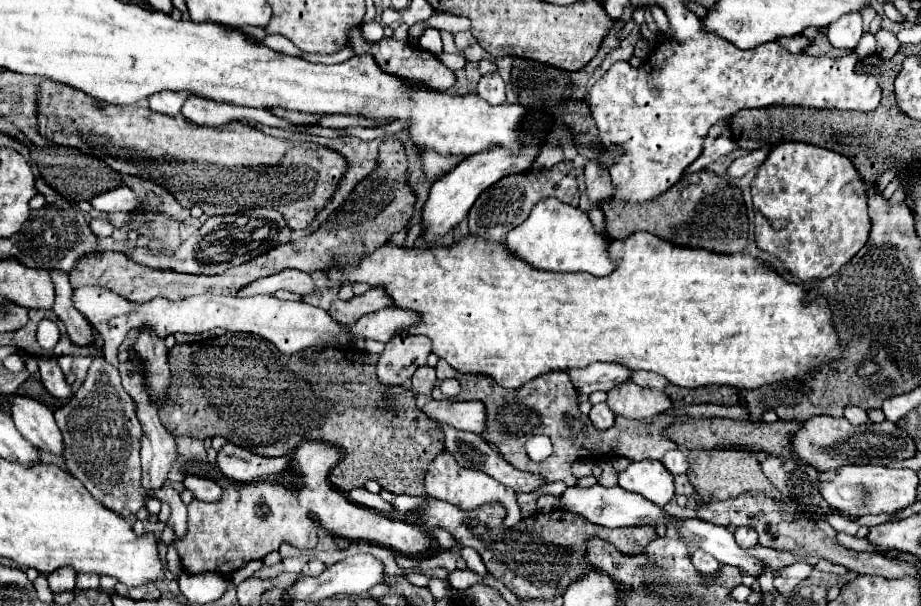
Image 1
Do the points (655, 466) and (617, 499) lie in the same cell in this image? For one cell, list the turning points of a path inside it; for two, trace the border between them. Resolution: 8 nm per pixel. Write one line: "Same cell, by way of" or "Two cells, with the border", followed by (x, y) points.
Two cells, with the border (617, 485), (623, 490), (638, 494), (638, 497), (643, 497), (644, 501), (653, 503), (655, 506), (658, 506), (658, 509), (664, 509)

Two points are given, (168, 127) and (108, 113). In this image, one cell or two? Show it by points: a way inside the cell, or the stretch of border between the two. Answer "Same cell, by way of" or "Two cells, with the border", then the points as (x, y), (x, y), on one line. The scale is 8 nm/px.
Same cell, by way of (133, 131)

